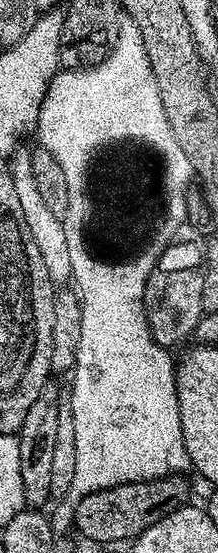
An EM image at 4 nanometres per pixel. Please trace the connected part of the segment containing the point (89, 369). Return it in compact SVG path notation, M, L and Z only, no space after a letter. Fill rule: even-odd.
M127 22L118 31L118 40L110 56L99 66L87 70L82 79L82 87L74 83L70 75L59 73L48 85L48 93L44 97L44 105L40 105L40 117L36 128L37 142L60 164L64 178L68 184L68 213L62 220L64 234L68 236L68 257L72 257L72 279L82 300L82 332L80 333L80 349L76 353L76 365L72 372L74 384L70 387L68 402L72 409L72 419L76 429L76 473L72 477L69 490L81 497L93 491L103 491L125 483L144 483L148 479L162 479L165 475L181 475L190 467L188 449L184 445L184 433L180 429L180 405L178 404L178 386L174 380L176 359L167 348L162 347L150 335L150 326L146 323L146 312L142 309L142 298L148 277L164 249L174 242L178 231L187 222L186 194L191 186L187 180L190 167L187 167L186 156L178 150L180 141L172 137L172 125L168 125L168 117L164 113L164 101L160 101L160 89L156 89L156 77L152 77L152 65L148 61L148 49L144 49L144 37L136 25Z

